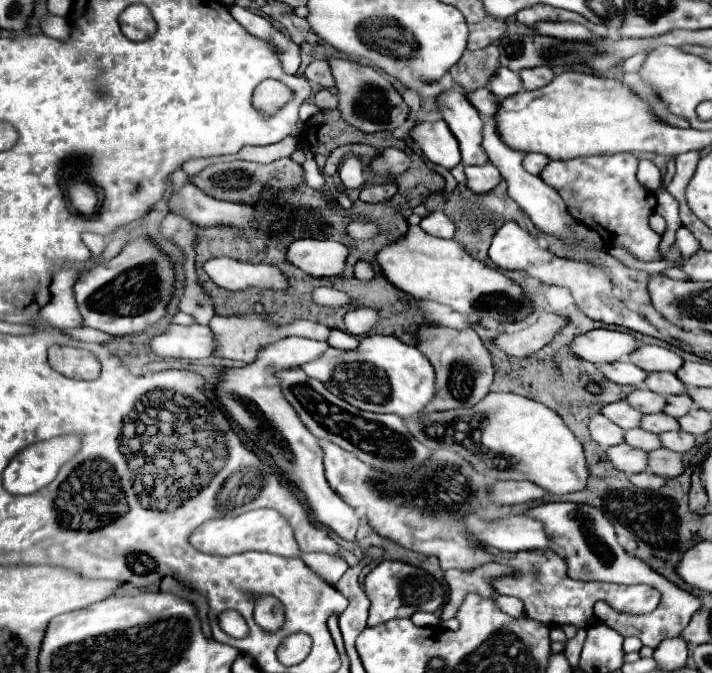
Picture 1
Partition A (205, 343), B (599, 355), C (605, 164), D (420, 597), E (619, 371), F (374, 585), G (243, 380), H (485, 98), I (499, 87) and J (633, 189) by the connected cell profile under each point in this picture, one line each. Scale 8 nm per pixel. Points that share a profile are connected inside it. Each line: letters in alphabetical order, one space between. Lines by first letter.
A
B
C J
D F
E
G
H
I

